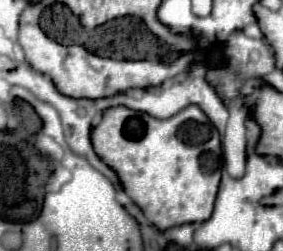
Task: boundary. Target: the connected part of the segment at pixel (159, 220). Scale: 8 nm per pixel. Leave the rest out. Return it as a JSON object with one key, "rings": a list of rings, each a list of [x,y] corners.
{"rings":[[[191,104],[167,120],[159,120],[149,114],[129,110],[125,106],[109,108],[103,112],[101,122],[91,128],[91,144],[95,154],[101,160],[105,160],[109,168],[115,170],[127,196],[143,210],[145,218],[161,232],[189,222],[205,222],[211,216],[217,186],[221,180],[223,156],[219,132],[199,106]]]}

